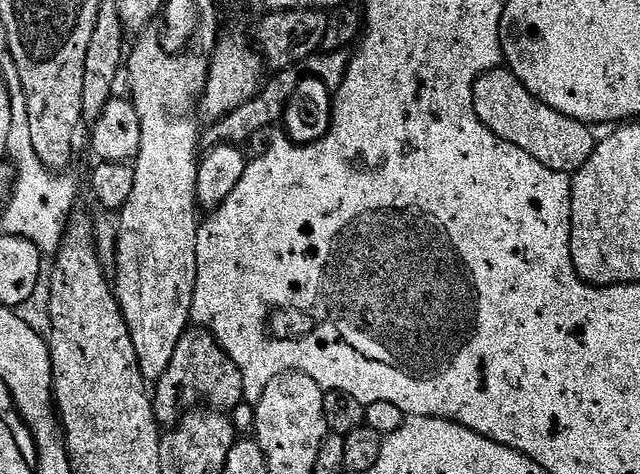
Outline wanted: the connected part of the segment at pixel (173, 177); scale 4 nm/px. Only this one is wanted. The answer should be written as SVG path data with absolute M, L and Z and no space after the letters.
M188 47L175 54L167 54L160 48L133 49L127 53L127 69L129 65L129 89L133 107L141 120L141 134L139 135L139 151L132 162L135 171L135 187L131 191L131 199L119 211L121 222L115 225L117 236L117 247L115 263L117 263L117 281L115 277L115 292L117 302L121 305L121 313L125 317L127 327L131 331L131 343L135 343L135 355L139 359L139 371L145 376L146 382L155 383L167 371L167 363L171 363L171 355L175 355L175 343L179 343L185 330L191 325L191 303L195 291L195 275L197 274L197 260L195 259L195 243L197 242L197 231L199 228L199 206L197 203L197 167L199 164L199 125L196 125L189 116L195 113L195 106L202 96L205 81L209 78L209 63L211 60L210 50L194 49Z

